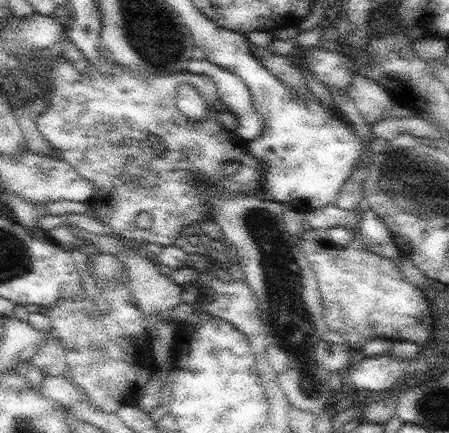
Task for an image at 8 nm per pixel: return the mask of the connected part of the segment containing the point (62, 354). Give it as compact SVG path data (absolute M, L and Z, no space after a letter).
M48 337L46 343L35 352L31 361L44 376L57 377L68 370L67 350L58 337Z

